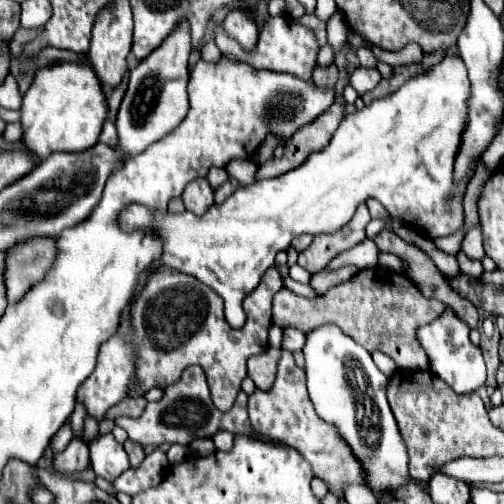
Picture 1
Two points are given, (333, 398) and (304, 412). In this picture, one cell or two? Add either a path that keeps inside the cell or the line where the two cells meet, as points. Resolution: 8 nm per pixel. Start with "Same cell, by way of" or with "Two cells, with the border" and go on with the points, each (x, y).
Two cells, with the border (303, 369), (305, 370), (307, 390), (316, 413), (328, 423), (333, 423), (338, 428), (338, 431), (341, 432), (343, 438)

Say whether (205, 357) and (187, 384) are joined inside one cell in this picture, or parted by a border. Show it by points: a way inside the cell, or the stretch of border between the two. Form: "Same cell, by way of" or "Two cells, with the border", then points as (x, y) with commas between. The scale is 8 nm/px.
Two cells, with the border (164, 390), (168, 385), (175, 383), (179, 379), (179, 376), (186, 370), (186, 367), (198, 364), (206, 374), (212, 401), (219, 409)

